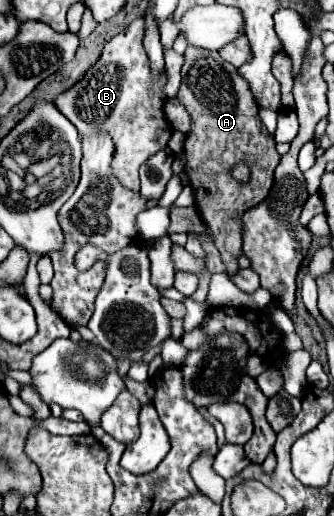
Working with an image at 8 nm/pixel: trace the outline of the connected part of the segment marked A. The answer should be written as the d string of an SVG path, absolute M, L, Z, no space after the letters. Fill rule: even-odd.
M192 46L186 48L182 84L176 98L192 118L192 128L184 142L184 170L194 190L194 204L212 242L222 254L228 274L232 276L240 270L236 260L243 254L240 216L242 212L258 206L270 194L280 154L276 152L274 138L260 122L258 106L248 84L240 78L232 64L226 64L220 58L218 52L198 50ZM242 158L252 170L252 180L244 186L230 178L230 168Z

